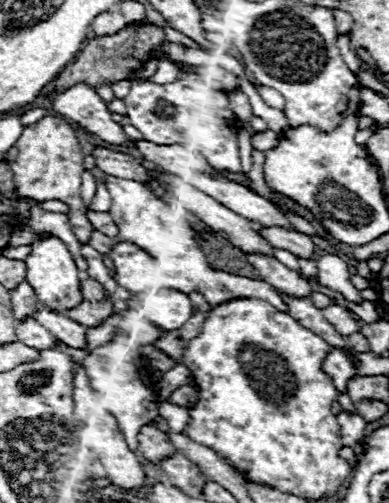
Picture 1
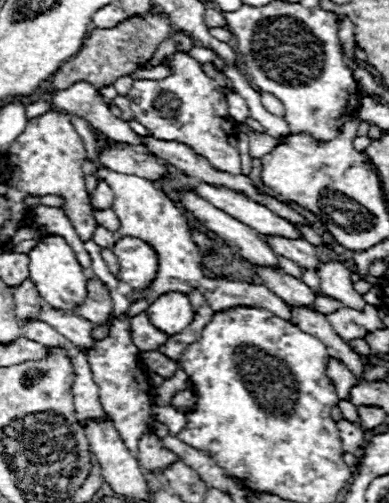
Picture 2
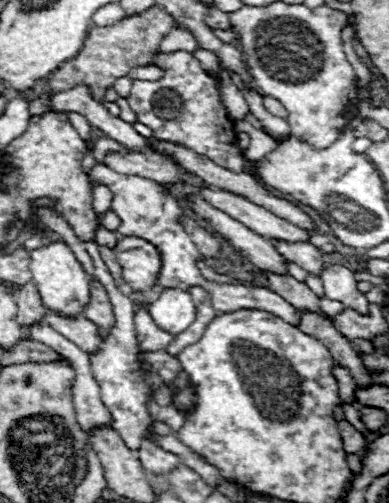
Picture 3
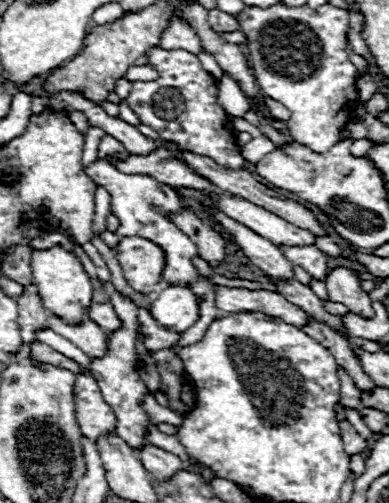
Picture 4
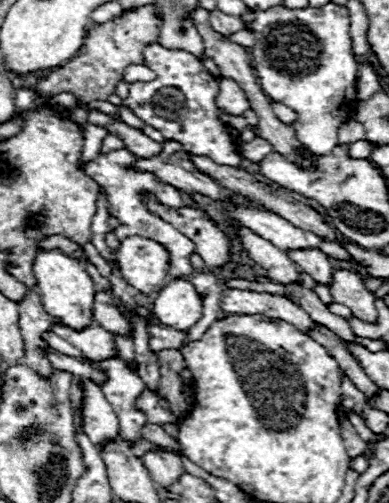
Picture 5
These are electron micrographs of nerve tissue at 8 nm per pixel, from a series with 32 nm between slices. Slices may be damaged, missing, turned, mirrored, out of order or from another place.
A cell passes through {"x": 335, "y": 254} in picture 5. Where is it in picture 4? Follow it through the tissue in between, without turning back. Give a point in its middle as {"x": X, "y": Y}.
{"x": 323, "y": 243}

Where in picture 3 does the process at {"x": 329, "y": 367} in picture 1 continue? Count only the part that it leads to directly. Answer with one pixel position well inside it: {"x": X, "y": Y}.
{"x": 347, "y": 386}

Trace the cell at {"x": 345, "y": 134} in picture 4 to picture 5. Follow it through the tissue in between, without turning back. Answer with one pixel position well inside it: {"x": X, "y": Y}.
{"x": 350, "y": 133}

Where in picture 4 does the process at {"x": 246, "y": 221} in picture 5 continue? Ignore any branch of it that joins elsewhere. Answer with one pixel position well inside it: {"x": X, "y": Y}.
{"x": 265, "y": 224}

